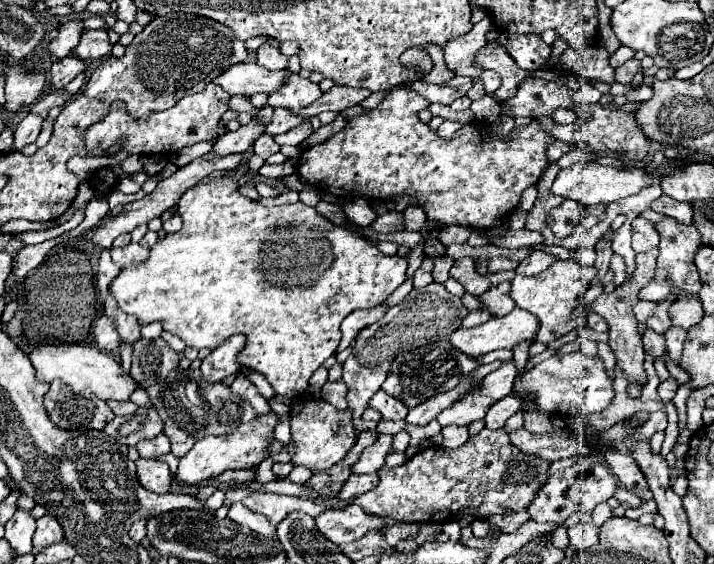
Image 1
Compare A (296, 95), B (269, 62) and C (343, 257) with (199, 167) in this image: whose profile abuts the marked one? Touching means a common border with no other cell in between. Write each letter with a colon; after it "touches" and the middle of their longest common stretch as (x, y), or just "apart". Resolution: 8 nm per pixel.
A: apart
B: apart
C: touches (184, 193)

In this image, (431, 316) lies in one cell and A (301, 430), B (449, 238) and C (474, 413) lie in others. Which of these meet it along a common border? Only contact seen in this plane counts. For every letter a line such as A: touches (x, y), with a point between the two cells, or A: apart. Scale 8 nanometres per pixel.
A: touches (352, 421)
B: apart
C: apart

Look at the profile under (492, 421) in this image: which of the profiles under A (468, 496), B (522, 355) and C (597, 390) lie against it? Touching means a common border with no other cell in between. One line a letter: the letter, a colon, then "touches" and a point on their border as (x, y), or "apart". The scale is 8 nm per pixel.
A: touches (493, 429)
B: apart
C: touches (520, 394)

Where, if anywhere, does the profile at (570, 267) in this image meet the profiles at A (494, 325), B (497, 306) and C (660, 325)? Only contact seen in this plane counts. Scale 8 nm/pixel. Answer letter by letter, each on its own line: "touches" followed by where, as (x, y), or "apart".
A: touches (534, 316)
B: touches (510, 294)
C: apart

